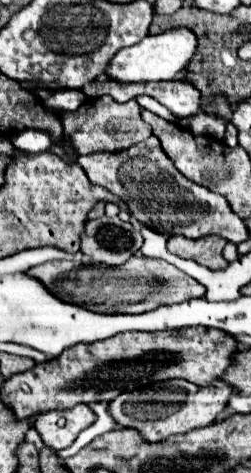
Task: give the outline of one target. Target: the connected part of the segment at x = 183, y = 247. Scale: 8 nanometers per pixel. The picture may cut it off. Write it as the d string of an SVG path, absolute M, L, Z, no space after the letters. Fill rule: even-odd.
M174 235L168 239L168 251L182 257L192 259L208 269L224 269L228 261L222 257L222 249L226 245L226 239L208 235L200 239L186 239L182 235Z

